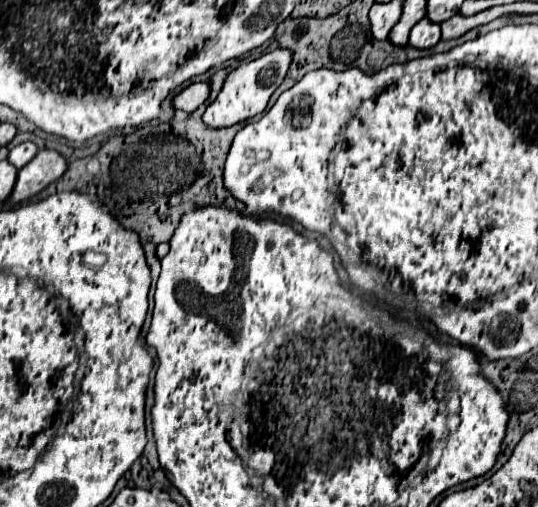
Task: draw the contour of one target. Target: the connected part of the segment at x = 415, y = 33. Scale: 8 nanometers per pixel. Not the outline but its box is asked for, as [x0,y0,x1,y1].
[409,17,441,49]

